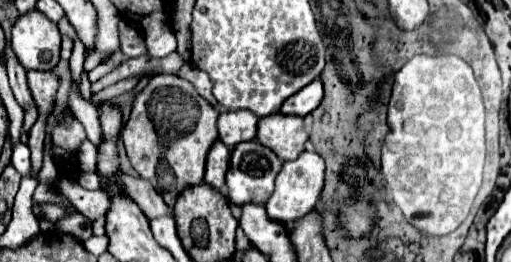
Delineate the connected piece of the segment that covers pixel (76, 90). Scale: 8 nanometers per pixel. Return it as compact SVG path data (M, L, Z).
M72 79L70 81L70 89L68 89L68 107L72 109L72 113L76 113L74 117L84 125L88 139L94 145L100 145L102 141L102 131L100 131L100 121L98 121L98 111L96 107L82 97L78 83Z

